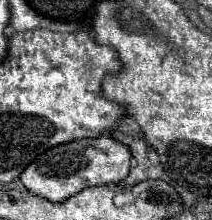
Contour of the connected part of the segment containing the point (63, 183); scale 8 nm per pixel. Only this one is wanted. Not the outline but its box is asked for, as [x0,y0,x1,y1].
[21,135,131,201]

